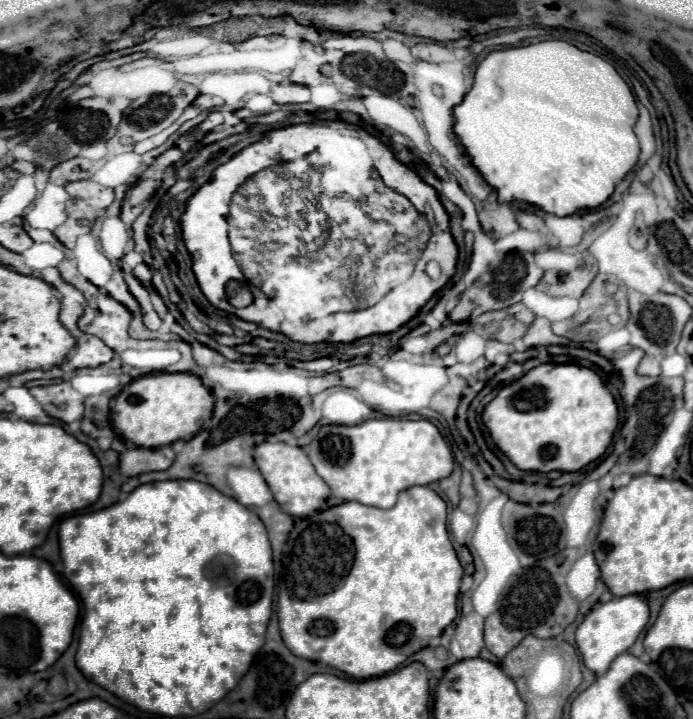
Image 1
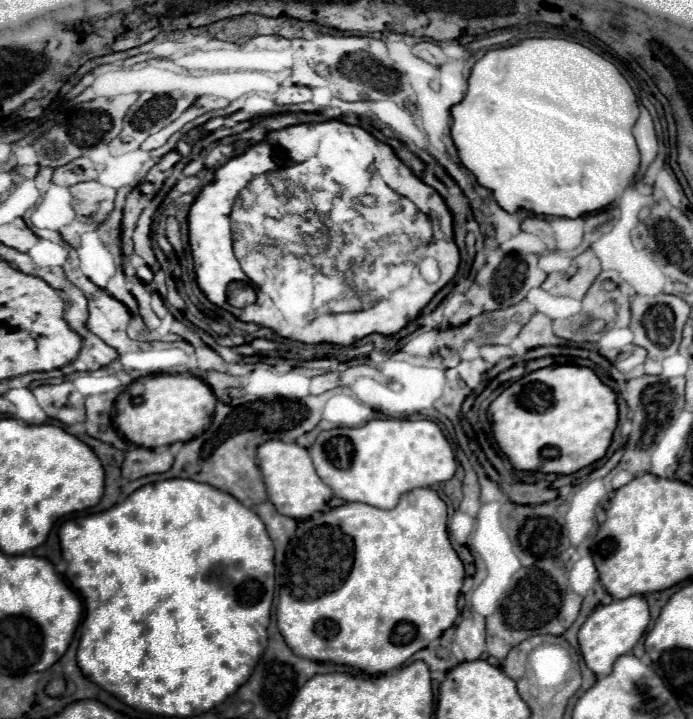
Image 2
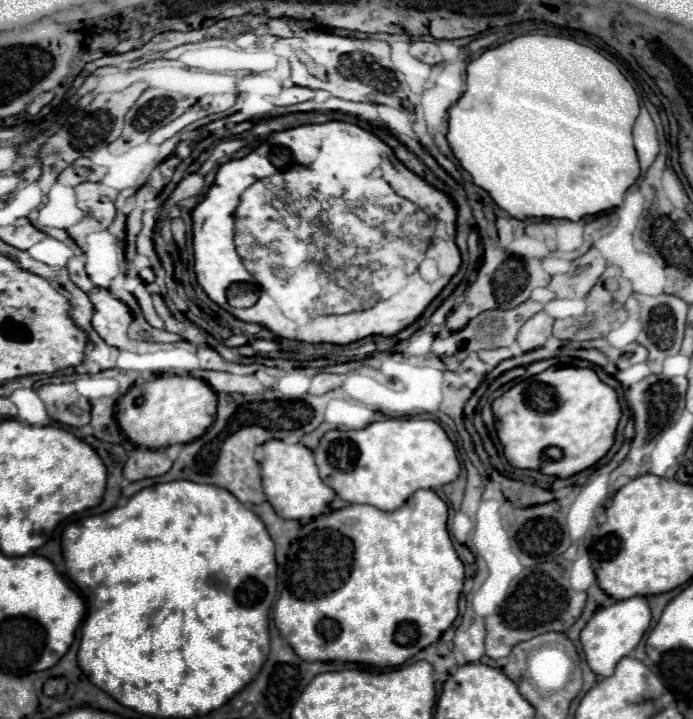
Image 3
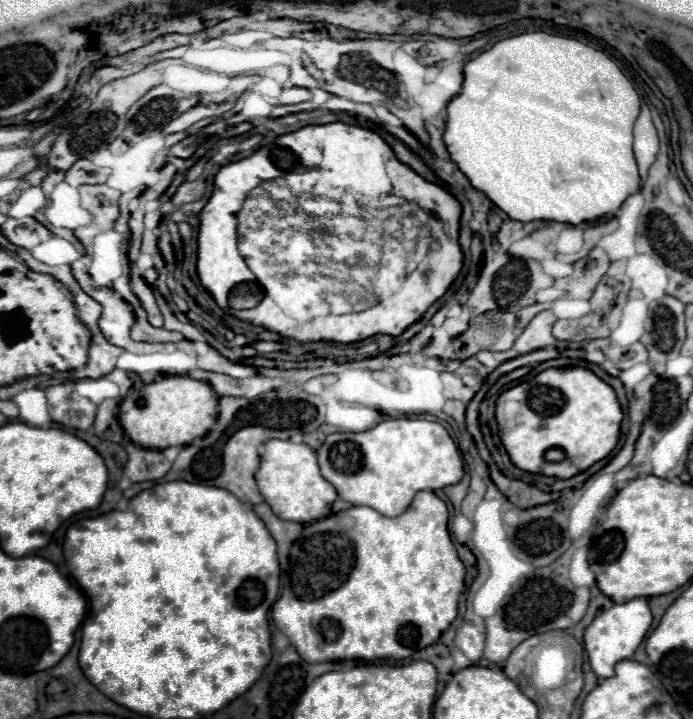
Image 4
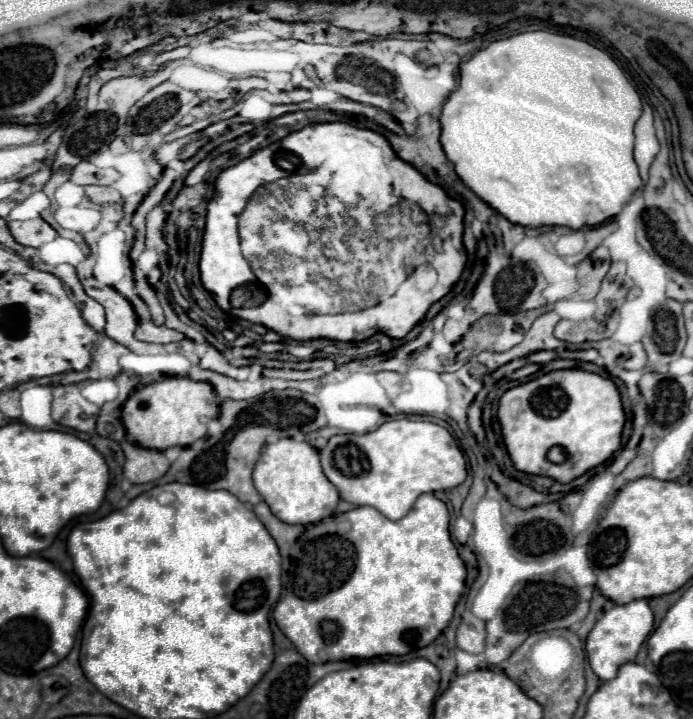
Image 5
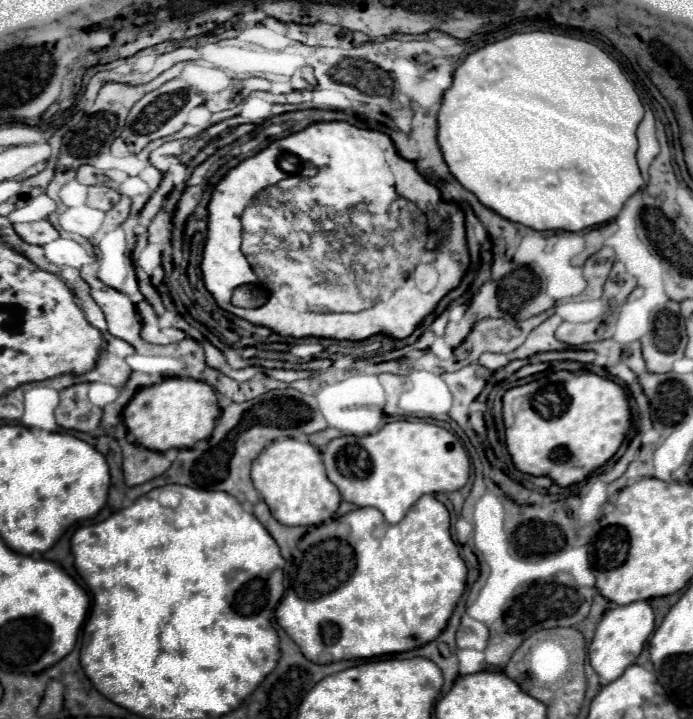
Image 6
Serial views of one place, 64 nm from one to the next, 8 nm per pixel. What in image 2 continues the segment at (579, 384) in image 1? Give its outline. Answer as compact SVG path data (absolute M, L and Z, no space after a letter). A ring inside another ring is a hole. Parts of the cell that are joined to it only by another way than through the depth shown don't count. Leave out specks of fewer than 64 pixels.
M548 366L510 384L488 408L494 438L516 470L574 474L604 458L618 424L616 394L590 368ZM544 448L556 448L556 458L544 458Z

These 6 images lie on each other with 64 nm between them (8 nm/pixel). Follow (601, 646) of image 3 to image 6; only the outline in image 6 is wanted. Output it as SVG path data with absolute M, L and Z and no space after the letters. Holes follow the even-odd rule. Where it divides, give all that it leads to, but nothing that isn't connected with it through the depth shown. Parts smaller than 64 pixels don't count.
M632 602L626 606L618 606L614 610L606 610L588 646L588 658L596 674L606 682L616 680L616 676L620 676L620 672L624 672L628 664L634 664L634 660L644 648L644 642L652 632L654 632L654 612L648 602Z

